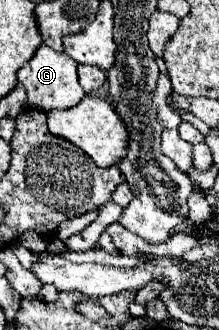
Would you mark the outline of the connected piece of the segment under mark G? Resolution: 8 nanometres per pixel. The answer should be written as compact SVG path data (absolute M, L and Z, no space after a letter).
M42 44L36 50L36 54L32 56L32 60L24 68L20 68L20 72L18 72L18 82L28 92L28 104L36 110L42 110L42 112L76 106L86 94L78 84L76 66L78 64L70 56L66 56L64 52L56 52L56 50Z

